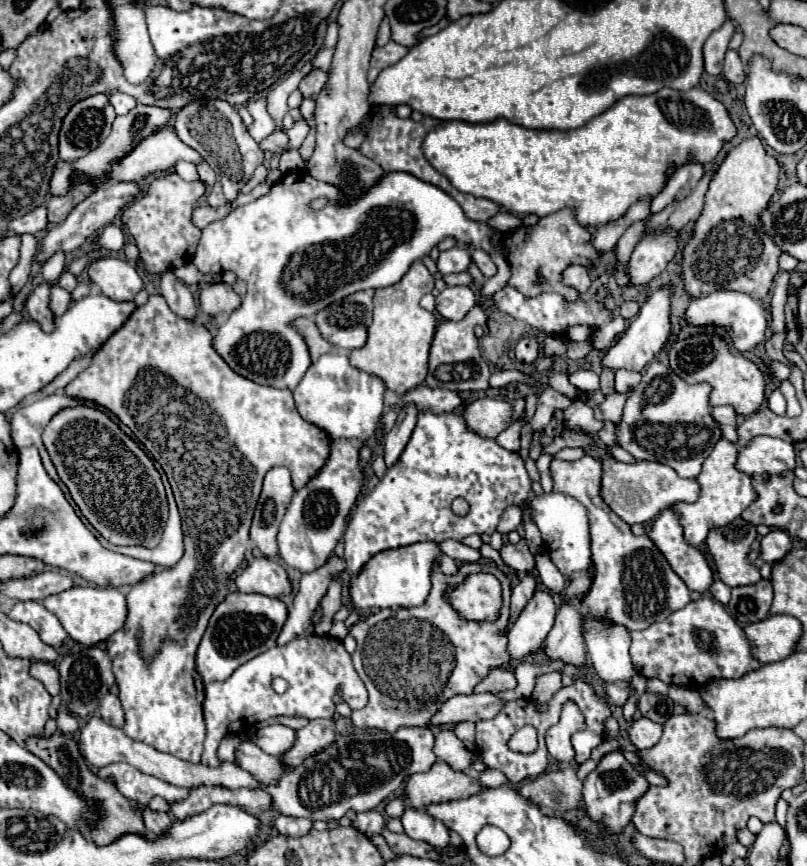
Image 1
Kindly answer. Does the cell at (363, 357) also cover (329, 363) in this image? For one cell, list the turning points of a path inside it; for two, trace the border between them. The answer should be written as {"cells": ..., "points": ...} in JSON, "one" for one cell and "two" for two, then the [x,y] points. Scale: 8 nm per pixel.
{"cells":"two","points":[[348,353],[350,364],[354,368],[358,368],[358,370],[363,370],[372,376],[381,378],[387,388],[387,392]]}

